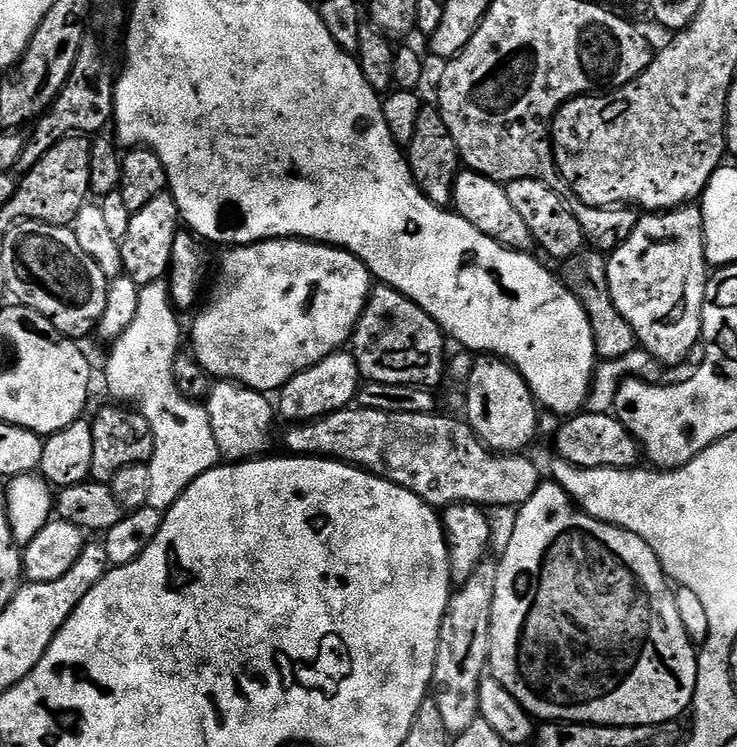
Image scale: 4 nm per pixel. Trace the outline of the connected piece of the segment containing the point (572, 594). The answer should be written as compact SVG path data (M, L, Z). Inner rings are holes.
M542 482L538 490L525 504L519 505L516 525L508 536L508 545L504 548L504 557L499 557L494 586L494 610L490 626L490 654L488 663L491 676L509 692L515 700L541 721L573 720L576 724L609 724L610 726L630 726L631 728L652 728L656 724L668 724L692 707L694 686L698 678L697 645L692 643L682 627L682 617L678 615L678 602L673 585L664 575L662 566L638 538L613 524L595 520L581 512L572 500L555 482Z

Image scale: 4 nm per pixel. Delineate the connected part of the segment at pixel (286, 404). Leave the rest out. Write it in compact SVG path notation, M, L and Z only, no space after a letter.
M341 350L322 358L314 366L302 370L284 387L279 389L280 404L278 400L278 412L285 416L288 422L303 422L305 420L317 420L326 414L334 414L338 410L349 407L357 399L357 392L362 387L360 367L351 351Z

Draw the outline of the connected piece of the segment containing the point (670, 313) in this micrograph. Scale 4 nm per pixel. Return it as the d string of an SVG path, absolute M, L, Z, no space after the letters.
M685 206L682 208L672 208L668 212L654 212L651 214L641 215L640 224L634 230L634 234L630 234L630 238L626 238L626 242L622 242L622 246L618 246L608 256L608 281L610 282L610 294L614 298L614 306L618 306L618 314L622 314L622 318L626 318L626 322L630 322L630 326L636 335L636 343L643 351L651 354L653 358L660 361L661 365L680 364L692 351L697 348L702 340L704 323L702 322L702 306L704 305L704 295L706 294L706 286L708 285L708 277L710 275L710 265L706 254L704 253L704 227L702 226L702 214L699 207Z

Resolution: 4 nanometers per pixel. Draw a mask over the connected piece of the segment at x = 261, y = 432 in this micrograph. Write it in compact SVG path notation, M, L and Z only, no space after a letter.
M220 380L213 383L212 389L208 392L206 407L210 426L214 430L214 442L218 442L218 450L221 457L228 462L239 462L242 460L255 460L263 457L269 451L272 444L272 427L278 421L278 412L267 395L257 392L254 388L248 388L244 384L238 384L231 380Z

